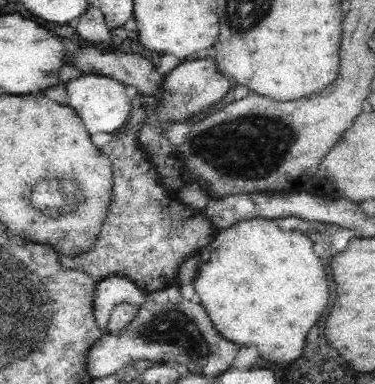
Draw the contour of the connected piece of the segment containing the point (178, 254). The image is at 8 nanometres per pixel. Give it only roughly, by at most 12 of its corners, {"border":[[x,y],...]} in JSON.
{"border":[[142,126],[100,150],[112,164],[95,245],[59,264],[144,293],[219,233],[164,189]]}

